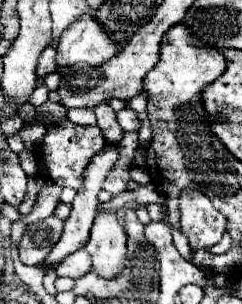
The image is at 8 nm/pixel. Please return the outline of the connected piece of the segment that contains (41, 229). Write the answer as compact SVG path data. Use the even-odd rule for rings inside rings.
M55 214L25 228L19 240L21 262L27 266L41 264L45 256L51 252L53 244L57 244L57 240L61 238L61 232L63 232L63 220L59 220Z

